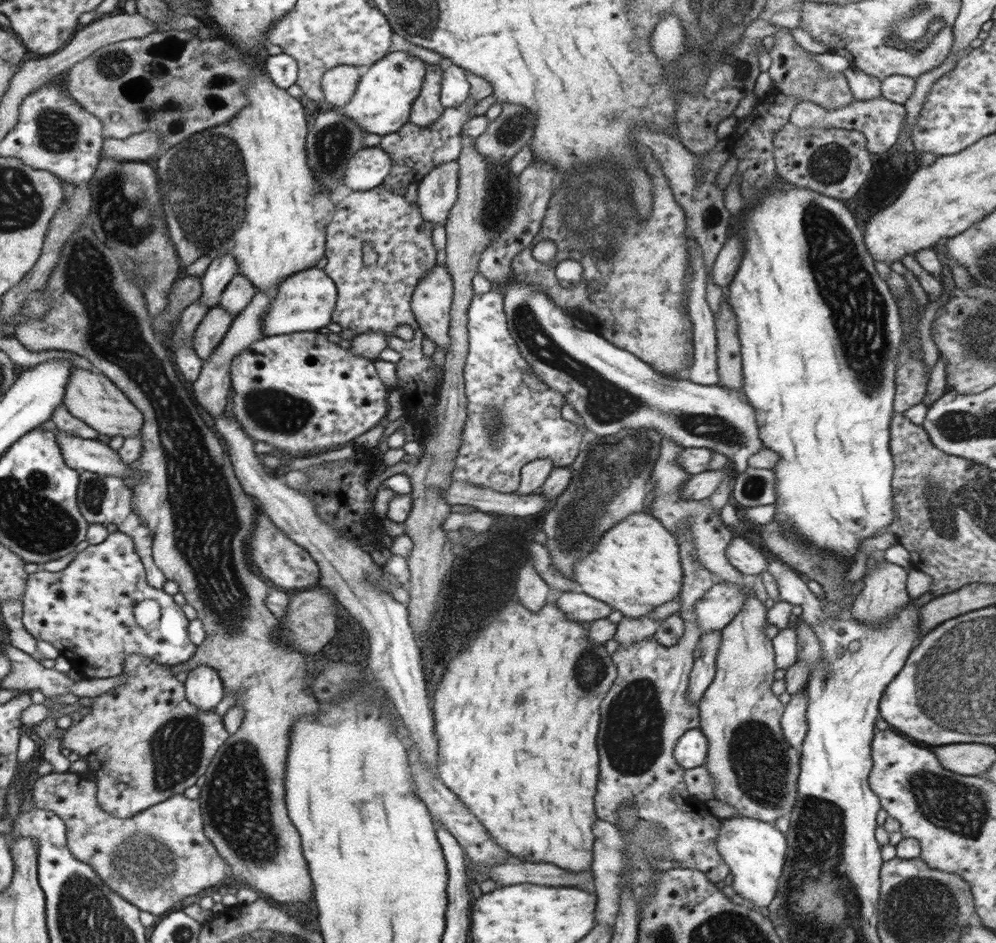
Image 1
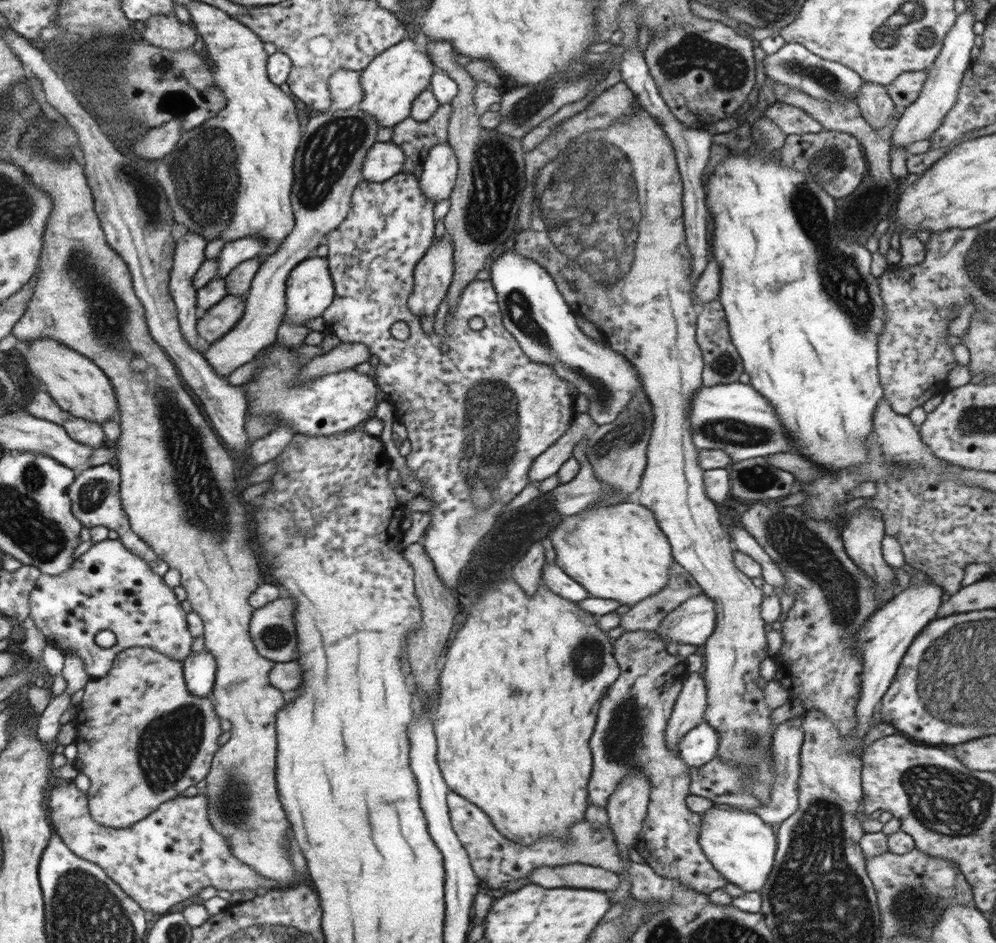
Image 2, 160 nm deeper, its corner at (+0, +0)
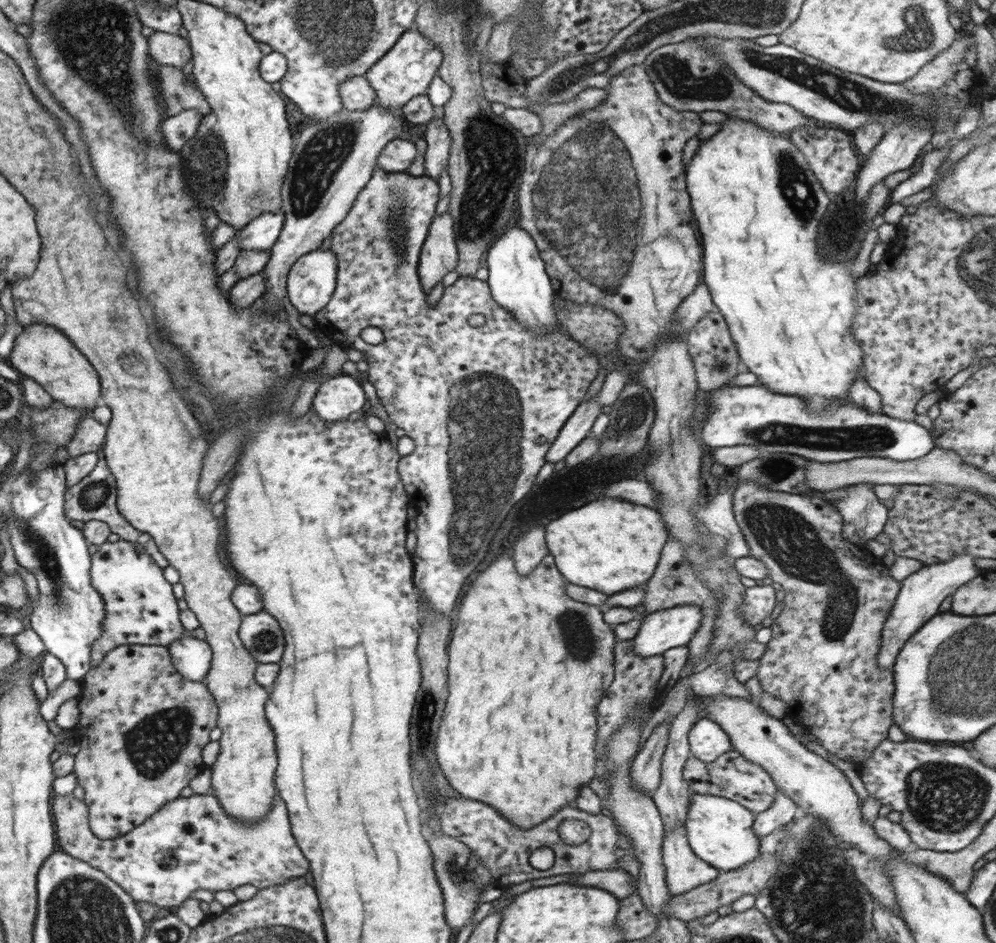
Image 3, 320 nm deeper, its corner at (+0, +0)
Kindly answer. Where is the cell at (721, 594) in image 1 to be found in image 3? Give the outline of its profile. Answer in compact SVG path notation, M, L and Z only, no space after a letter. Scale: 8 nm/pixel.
M680 604L641 617L641 625L633 638L635 654L656 656L670 648L687 646L701 626L703 606Z

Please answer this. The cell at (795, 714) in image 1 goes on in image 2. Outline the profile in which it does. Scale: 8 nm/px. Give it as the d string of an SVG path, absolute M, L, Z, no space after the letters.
M786 721L781 725L774 727L772 732L773 743L771 744L771 758L775 767L773 772L777 774L771 788L770 802L765 806L756 806L756 808L746 808L746 806L731 806L729 804L715 804L714 807L720 809L735 809L756 813L766 824L780 824L787 818L790 818L799 810L798 800L798 781L801 773L801 746L805 739L805 731L803 729L795 729L790 727L791 723Z

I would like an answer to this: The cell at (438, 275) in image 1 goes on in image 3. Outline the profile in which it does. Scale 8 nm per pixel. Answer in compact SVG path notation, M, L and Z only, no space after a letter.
M450 213L434 215L428 236L422 245L417 274L424 292L430 291L448 272L457 267L459 252L453 229L454 219Z

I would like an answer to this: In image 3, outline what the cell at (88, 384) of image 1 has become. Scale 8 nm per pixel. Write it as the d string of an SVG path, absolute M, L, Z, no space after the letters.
M34 323L15 337L10 355L20 374L41 384L58 403L77 409L94 410L102 401L100 375L93 363L56 327Z

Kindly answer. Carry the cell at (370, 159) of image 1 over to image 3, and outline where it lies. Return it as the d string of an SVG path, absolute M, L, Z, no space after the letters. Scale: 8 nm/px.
M396 137L380 151L377 166L386 172L407 172L419 155L418 151L416 143Z

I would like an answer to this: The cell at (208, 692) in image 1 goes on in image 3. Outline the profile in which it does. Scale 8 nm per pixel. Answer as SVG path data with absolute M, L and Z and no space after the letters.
M187 633L171 642L167 648L182 676L191 681L204 682L213 659L213 652L206 640Z

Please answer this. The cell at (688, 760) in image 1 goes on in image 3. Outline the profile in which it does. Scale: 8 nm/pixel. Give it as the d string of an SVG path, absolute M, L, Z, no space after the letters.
M710 718L700 719L689 730L689 747L692 756L712 762L732 750L730 737Z

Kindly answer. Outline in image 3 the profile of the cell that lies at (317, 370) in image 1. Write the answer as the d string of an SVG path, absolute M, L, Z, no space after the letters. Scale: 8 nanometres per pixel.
M339 374L325 378L317 390L311 408L323 421L336 423L366 414L367 396L354 376Z

